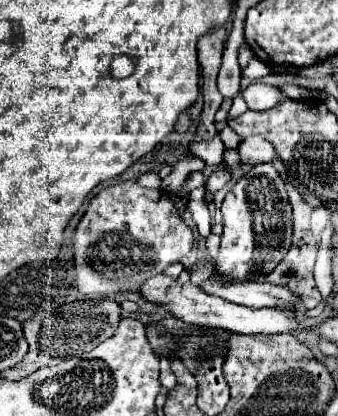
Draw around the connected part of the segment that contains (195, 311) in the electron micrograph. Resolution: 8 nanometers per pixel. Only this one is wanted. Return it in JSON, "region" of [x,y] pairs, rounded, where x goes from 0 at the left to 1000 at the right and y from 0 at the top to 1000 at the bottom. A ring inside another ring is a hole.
{"region":[[[462,661],[426,675],[414,685],[414,709],[438,728],[479,733],[509,762],[538,767],[562,781],[615,781],[615,786],[645,786],[669,791],[686,800],[716,800],[716,805],[799,805],[799,800],[864,800],[870,796],[870,748],[828,748],[828,743],[734,743],[722,733],[698,733],[680,724],[663,724],[651,714],[627,714],[615,704],[598,704],[598,695],[580,680],[533,680],[509,666],[491,661]]]}

